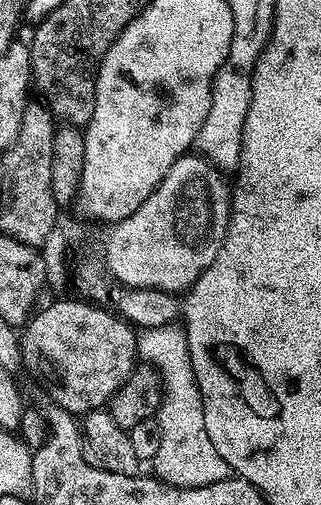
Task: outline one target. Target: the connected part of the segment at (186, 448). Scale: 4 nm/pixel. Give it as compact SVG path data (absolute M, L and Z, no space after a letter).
M170 325L141 330L138 333L138 356L145 364L154 366L162 376L162 406L157 415L160 451L156 451L152 462L153 476L181 489L195 489L226 480L231 476L230 468L224 459L220 459L220 451L212 447L212 439L208 439L208 431L204 427L204 403L192 371L185 332Z

